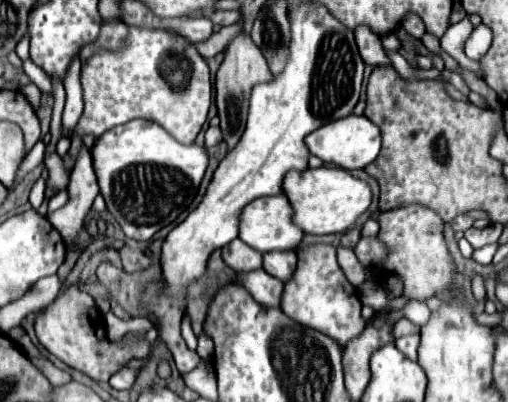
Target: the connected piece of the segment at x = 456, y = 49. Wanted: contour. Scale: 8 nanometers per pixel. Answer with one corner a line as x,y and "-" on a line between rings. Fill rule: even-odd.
464,19
464,21
456,23
456,25
450,25
446,29
446,33
442,35
442,45
444,45
446,53
453,57
462,68
476,73
481,78
482,70
479,62
469,62
463,51
464,42
470,37
472,31
474,31
474,27
472,27
472,23
468,19

